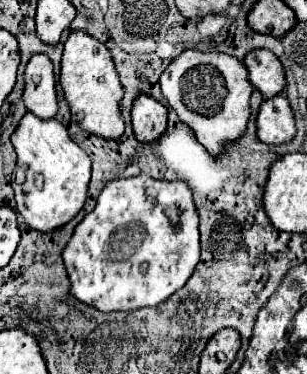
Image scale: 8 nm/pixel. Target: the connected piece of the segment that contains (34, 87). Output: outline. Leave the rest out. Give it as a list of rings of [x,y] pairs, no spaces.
[[[43,53],[33,55],[25,69],[23,101],[25,101],[25,107],[41,119],[53,119],[59,111],[53,65],[49,57]]]

